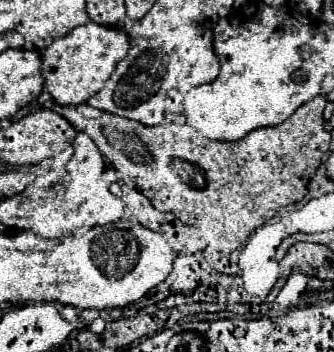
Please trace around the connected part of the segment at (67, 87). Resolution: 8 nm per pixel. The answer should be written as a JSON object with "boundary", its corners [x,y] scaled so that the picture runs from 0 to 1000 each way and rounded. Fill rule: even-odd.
{"boundary":[[[254,65],[195,105],[165,111],[123,151],[129,241],[177,298],[237,298],[296,264],[326,230],[344,185],[386,151],[386,111],[356,77]]]}

